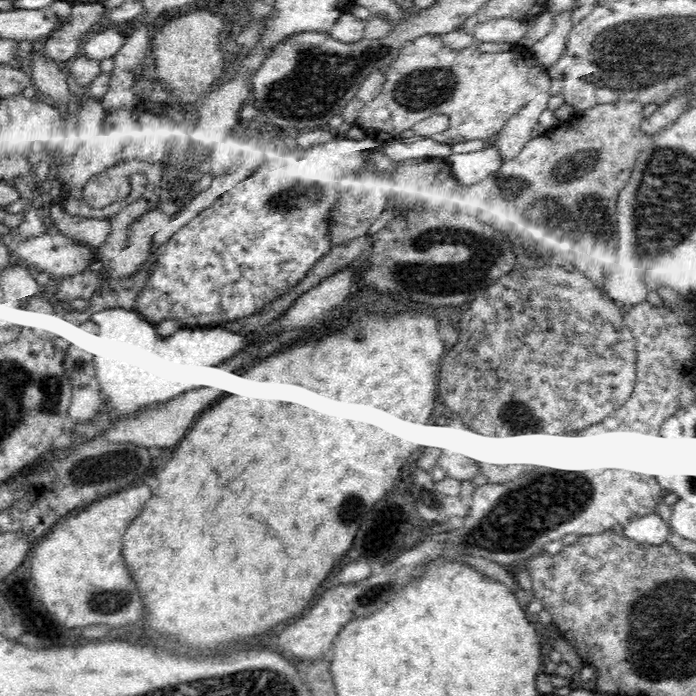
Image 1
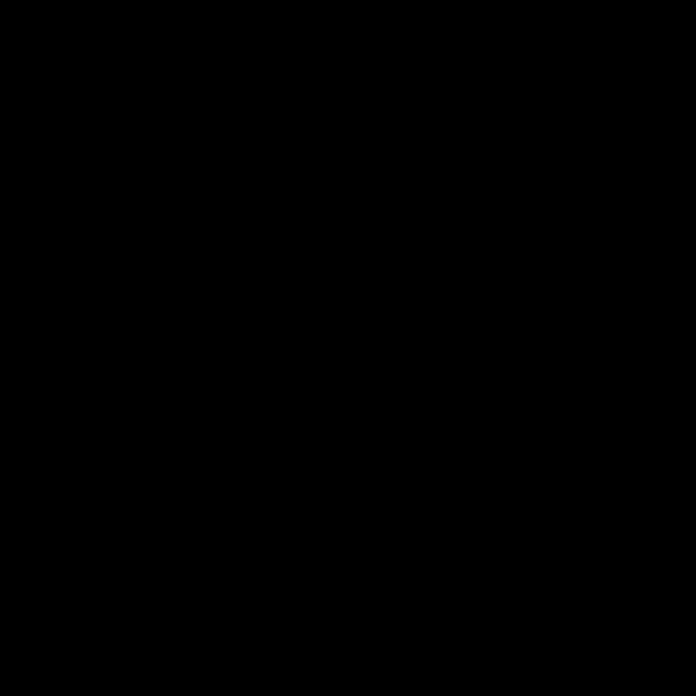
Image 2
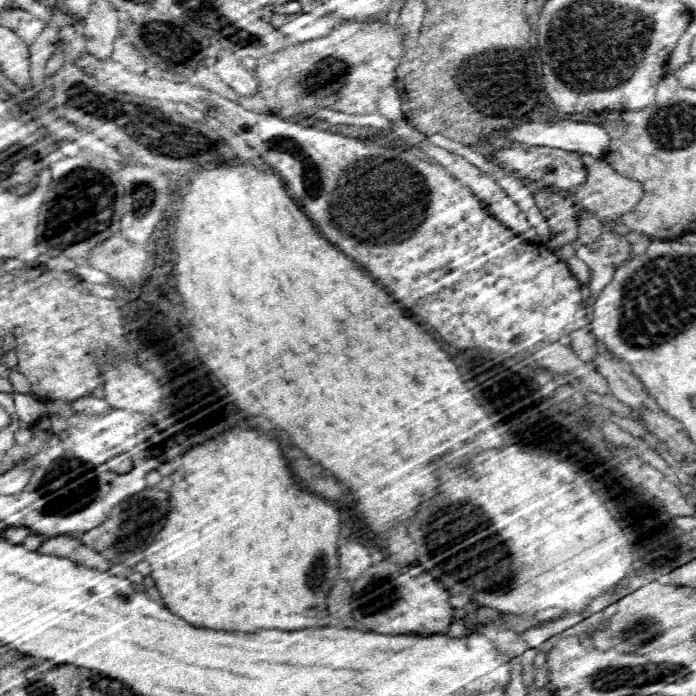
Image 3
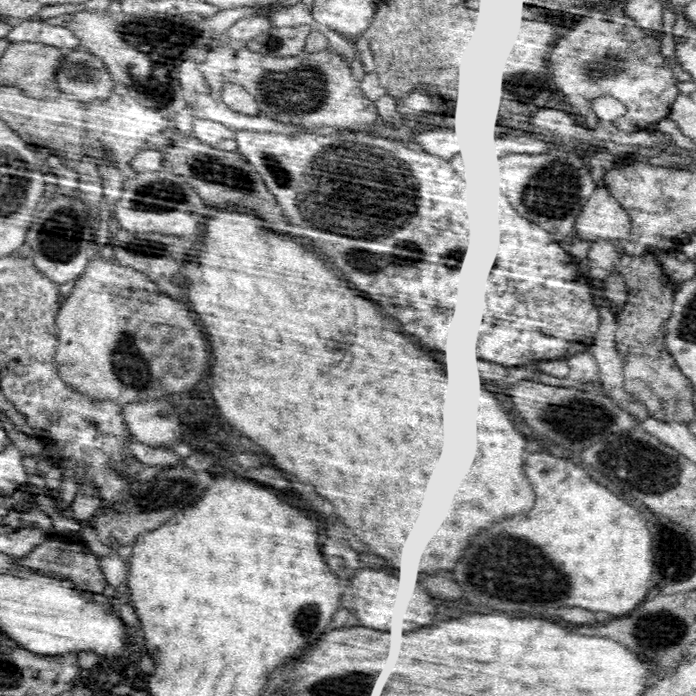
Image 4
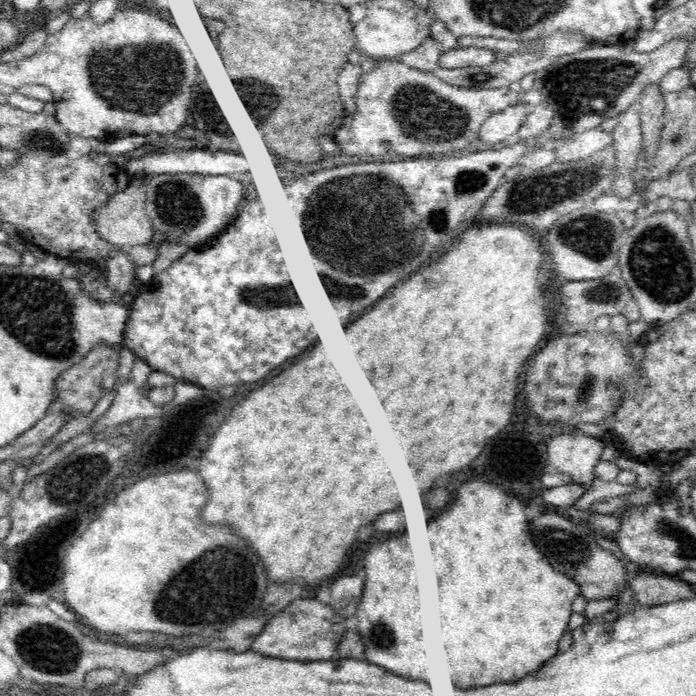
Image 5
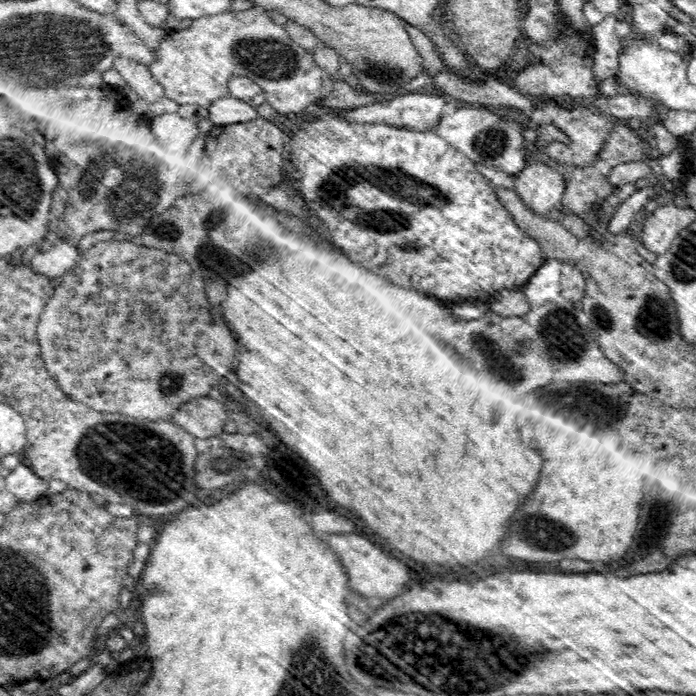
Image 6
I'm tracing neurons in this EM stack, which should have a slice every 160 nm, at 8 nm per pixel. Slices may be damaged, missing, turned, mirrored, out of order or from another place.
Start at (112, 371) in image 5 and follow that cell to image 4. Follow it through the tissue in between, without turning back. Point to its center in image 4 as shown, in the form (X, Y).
(651, 375)

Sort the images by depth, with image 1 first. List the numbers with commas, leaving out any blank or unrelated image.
1, 6, 4, 5, 3

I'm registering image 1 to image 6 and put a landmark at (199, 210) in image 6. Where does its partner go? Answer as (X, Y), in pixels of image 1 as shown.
(472, 227)

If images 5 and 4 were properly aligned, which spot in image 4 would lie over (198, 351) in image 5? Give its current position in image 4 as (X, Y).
(527, 329)

